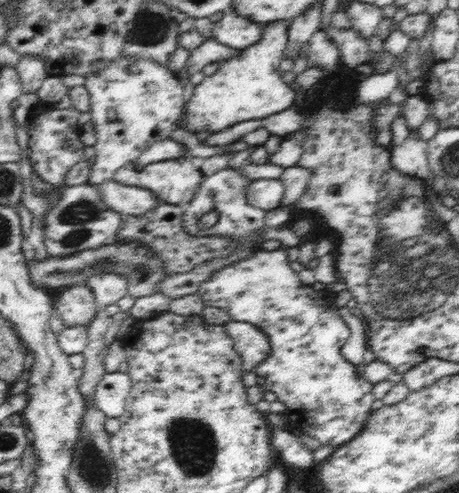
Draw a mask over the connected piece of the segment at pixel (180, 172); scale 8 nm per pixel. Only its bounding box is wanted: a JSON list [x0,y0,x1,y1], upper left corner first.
[113,156,204,206]

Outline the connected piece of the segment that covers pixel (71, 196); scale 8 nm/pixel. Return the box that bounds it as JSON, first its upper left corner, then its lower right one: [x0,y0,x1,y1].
[44,182,126,258]

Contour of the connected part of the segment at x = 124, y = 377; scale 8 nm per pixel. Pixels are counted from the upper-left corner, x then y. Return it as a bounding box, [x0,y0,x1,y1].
[92,371,132,417]

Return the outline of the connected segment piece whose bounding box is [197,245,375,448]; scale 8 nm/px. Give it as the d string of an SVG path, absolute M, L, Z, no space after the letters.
M285 245L273 252L258 248L250 258L216 270L210 278L202 282L197 293L205 306L221 308L231 316L232 321L249 322L269 338L270 354L255 368L255 373L266 378L264 387L274 392L276 400L285 405L284 417L294 428L318 440L322 446L338 448L351 442L354 436L358 436L364 430L368 415L373 411L373 384L358 374L356 365L340 352L350 336L350 329L337 310L328 312L328 308L322 308L322 312L326 314L318 314L318 320L322 320L318 326L312 324L310 328L306 328L306 324L296 324L296 288L303 285L300 283L298 272L290 267L287 250L288 247Z

